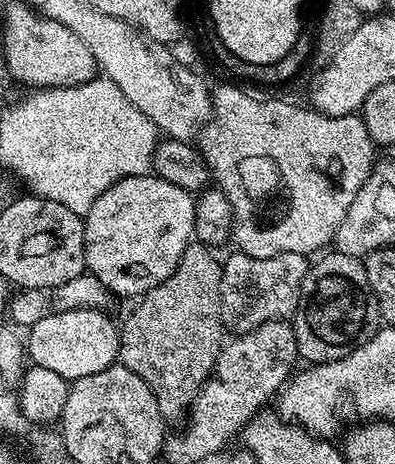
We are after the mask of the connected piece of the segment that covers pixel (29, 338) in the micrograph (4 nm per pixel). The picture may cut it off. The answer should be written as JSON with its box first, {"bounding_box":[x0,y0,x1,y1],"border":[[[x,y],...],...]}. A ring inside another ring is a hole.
{"bounding_box":[26,309,119,380],"border":[[[102,309],[73,310],[61,312],[60,315],[45,316],[26,331],[27,357],[34,365],[49,368],[57,372],[57,376],[68,380],[93,376],[93,372],[101,372],[116,365],[119,356],[119,332],[117,322]]]}

